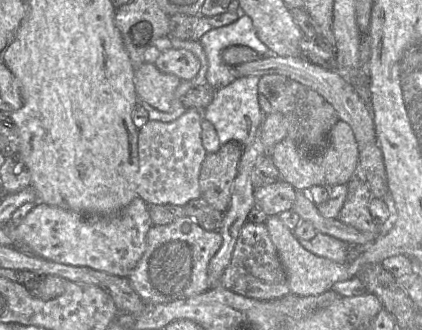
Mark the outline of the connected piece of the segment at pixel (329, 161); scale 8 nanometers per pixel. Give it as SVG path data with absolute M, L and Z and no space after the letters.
M338 120L328 135L326 148L317 155L305 153L289 137L279 142L269 153L280 172L282 180L291 184L297 191L308 191L311 187L346 184L355 174L359 164L359 151L354 132L350 125Z

